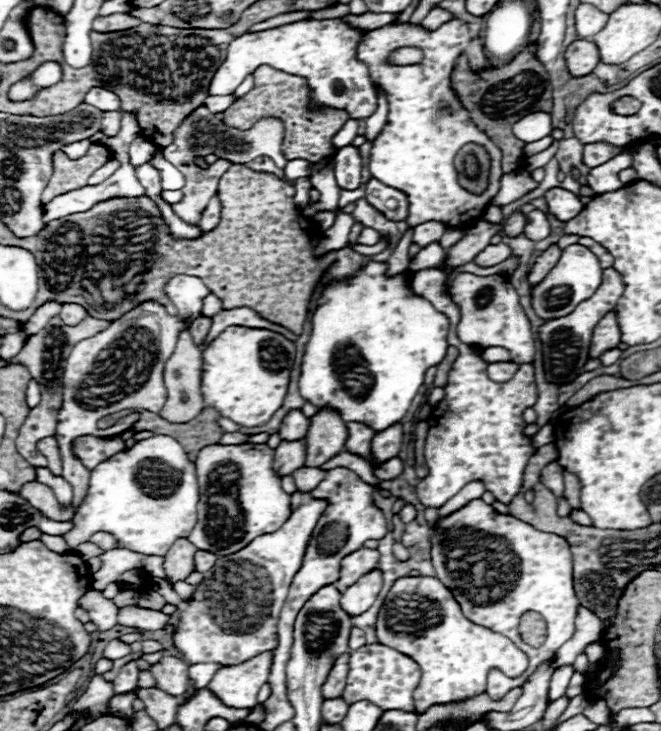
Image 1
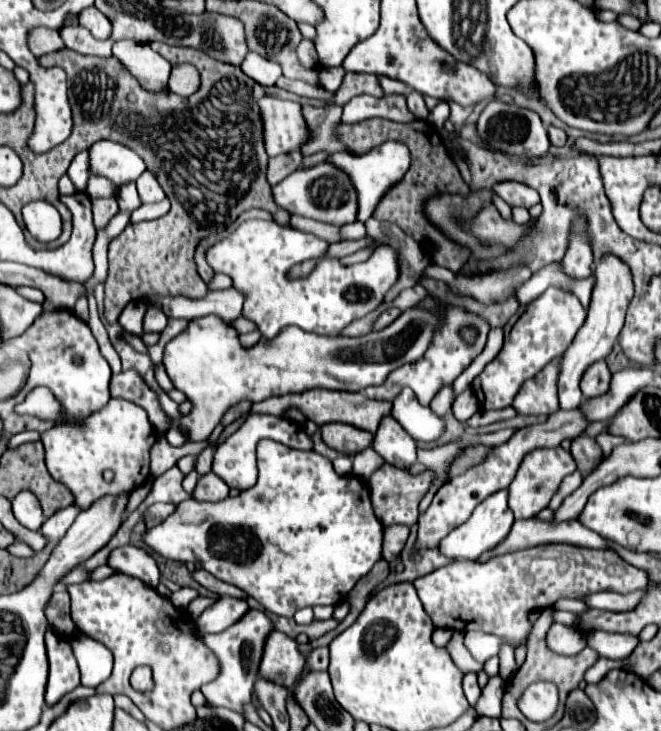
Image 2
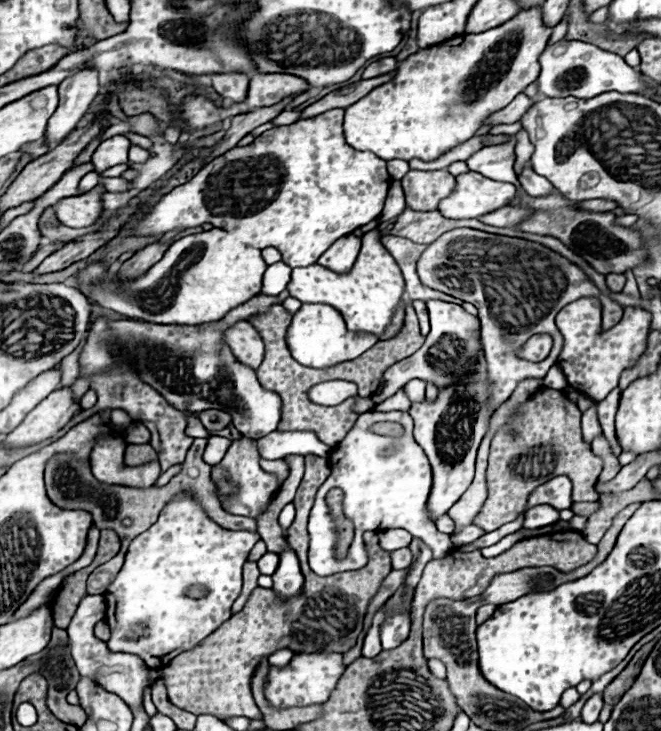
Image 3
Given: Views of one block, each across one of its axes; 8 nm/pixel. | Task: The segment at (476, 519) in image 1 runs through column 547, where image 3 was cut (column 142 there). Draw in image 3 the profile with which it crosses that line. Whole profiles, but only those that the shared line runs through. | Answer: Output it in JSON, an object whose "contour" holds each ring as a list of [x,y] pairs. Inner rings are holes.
{"contour":[[[184,490],[176,494],[172,502],[166,504],[160,512],[158,522],[130,542],[124,566],[104,594],[106,622],[110,626],[110,640],[106,642],[108,650],[136,654],[144,662],[148,662],[150,668],[162,668],[170,664],[170,660],[176,656],[172,654],[174,650],[178,650],[180,654],[190,648],[196,648],[204,638],[208,638],[216,628],[220,628],[220,624],[224,624],[232,616],[232,602],[238,598],[242,588],[242,564],[248,560],[248,554],[258,540],[258,534],[220,528],[214,520],[208,518],[202,504],[198,504],[192,492]],[[198,584],[208,588],[208,596],[200,600],[188,598],[184,592],[190,586]],[[140,622],[146,622],[146,638],[126,640],[130,632],[140,630]]]}

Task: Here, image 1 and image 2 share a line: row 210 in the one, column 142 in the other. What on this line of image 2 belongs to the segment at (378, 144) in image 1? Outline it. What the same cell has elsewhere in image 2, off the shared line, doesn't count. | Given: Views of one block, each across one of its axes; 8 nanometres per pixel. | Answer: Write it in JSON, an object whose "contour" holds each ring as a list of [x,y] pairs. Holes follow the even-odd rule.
{"contour":[[[34,388],[26,400],[16,406],[16,412],[56,422],[50,432],[42,434],[42,444],[46,448],[46,468],[56,482],[68,486],[74,496],[74,504],[78,504],[82,510],[88,508],[96,498],[130,492],[142,486],[150,474],[148,452],[156,440],[154,428],[148,422],[146,412],[128,400],[112,398],[106,404],[106,410],[98,410],[96,414],[90,414],[82,420],[72,420],[64,418],[60,402],[56,402],[56,396],[48,388]],[[104,470],[116,472],[116,490],[114,484],[104,480]]]}

